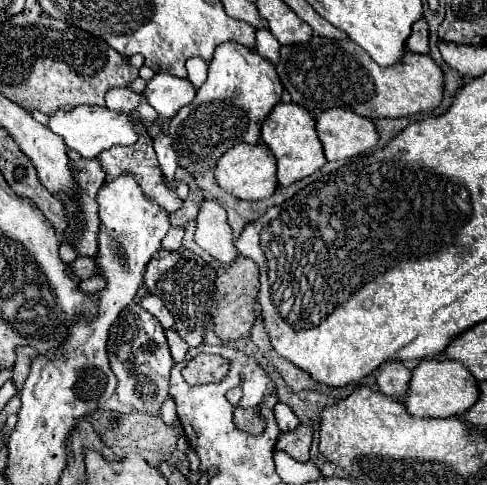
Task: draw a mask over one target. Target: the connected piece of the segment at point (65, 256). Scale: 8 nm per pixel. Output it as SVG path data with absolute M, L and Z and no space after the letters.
M62 238L61 247L59 249L60 258L65 263L73 262L77 256L78 252L76 252L76 248L66 240L66 238Z

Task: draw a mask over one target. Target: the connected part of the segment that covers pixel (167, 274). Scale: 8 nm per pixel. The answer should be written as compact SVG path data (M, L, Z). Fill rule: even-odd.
M182 248L176 252L158 250L146 267L143 282L150 294L162 298L164 306L174 316L174 330L188 342L200 346L204 342L204 328L212 324L212 296L214 296L214 268L200 256Z

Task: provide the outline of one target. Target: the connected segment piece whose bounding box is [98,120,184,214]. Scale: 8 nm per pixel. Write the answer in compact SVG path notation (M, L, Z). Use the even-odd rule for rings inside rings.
M138 120L134 122L134 130L136 130L136 134L138 134L136 144L132 144L132 146L116 146L116 148L110 148L110 150L104 150L102 154L98 154L100 166L102 166L102 170L106 172L106 182L114 180L114 178L118 178L118 176L122 176L122 174L132 174L132 176L136 178L136 182L140 184L142 192L144 192L152 202L156 202L158 206L162 206L168 214L180 210L180 208L184 206L184 202L176 196L174 190L170 190L170 188L164 184L164 174L160 172L160 164L158 164L158 160L156 160L156 152L154 152L154 148L152 148L152 138L150 138L150 134L146 132L144 124L138 122Z

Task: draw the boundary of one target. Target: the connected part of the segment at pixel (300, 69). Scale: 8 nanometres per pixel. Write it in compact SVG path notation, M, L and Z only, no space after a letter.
M312 36L308 42L302 44L290 44L280 48L280 62L276 64L276 72L292 96L292 102L298 106L304 106L310 112L320 112L326 108L346 108L352 110L364 118L400 118L410 116L422 110L432 110L442 102L442 88L444 78L442 70L434 64L428 54L412 54L406 52L400 60L400 64L392 66L378 66L356 42L352 40L330 40L322 36Z

